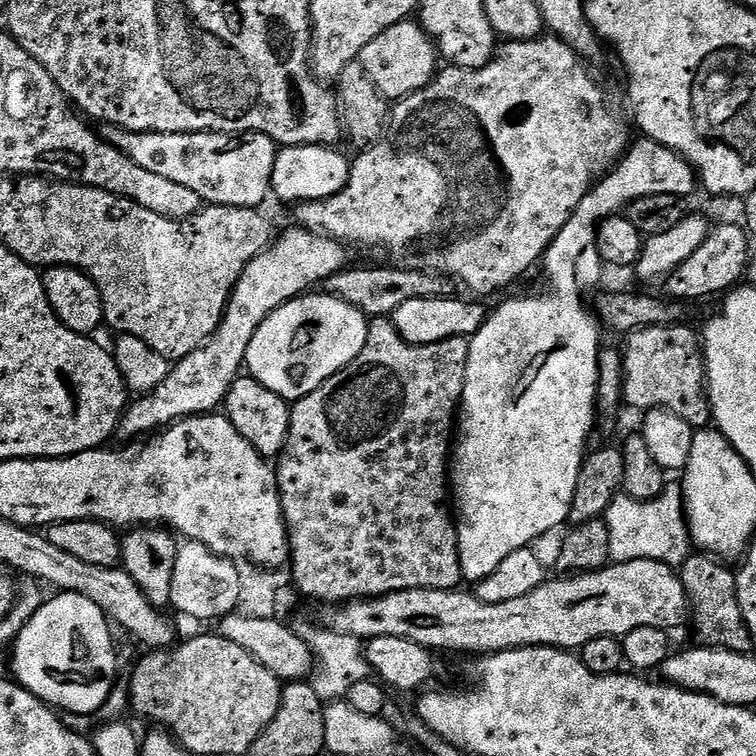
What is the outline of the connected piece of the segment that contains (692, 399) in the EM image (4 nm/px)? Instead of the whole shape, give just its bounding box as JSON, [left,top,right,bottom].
[622,323,713,430]

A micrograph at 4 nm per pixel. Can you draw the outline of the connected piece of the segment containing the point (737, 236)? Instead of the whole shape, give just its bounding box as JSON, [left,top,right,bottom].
[666,223,750,301]

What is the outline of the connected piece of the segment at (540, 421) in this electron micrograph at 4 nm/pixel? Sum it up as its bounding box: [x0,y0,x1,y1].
[450,138,698,582]

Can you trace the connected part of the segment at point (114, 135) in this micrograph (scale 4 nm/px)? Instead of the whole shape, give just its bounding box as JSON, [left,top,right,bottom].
[102,126,278,208]

